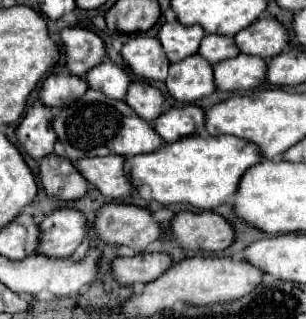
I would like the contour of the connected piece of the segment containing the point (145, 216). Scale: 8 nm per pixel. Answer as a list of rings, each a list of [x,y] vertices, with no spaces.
[[[124,203],[104,205],[98,211],[94,229],[102,241],[112,245],[126,245],[138,253],[162,237],[162,227],[152,217],[150,209]]]

